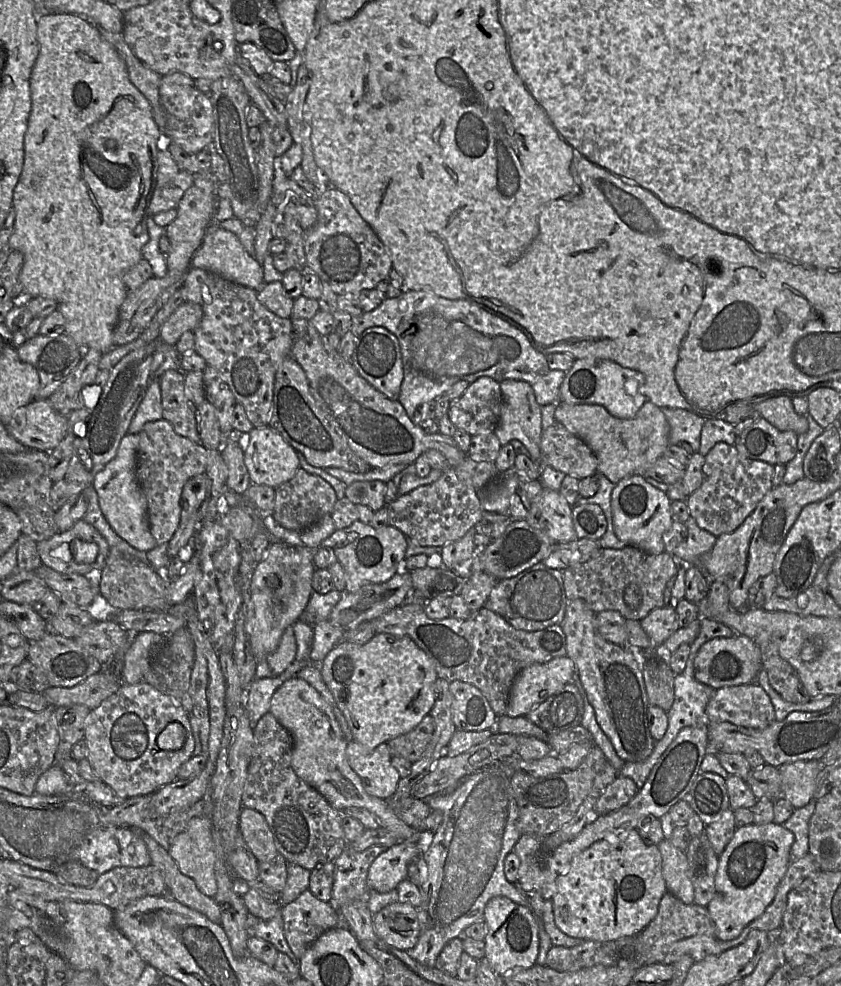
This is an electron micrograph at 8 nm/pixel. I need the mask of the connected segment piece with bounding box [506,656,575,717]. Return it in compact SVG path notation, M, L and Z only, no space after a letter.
M568 656L525 667L513 682L506 715L526 716L533 708L572 682L574 671L575 664Z

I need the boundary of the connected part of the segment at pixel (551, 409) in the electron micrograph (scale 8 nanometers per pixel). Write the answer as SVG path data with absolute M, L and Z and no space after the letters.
M408 290L396 298L385 298L379 307L370 312L352 317L350 331L359 337L366 329L375 326L386 328L398 339L404 374L398 401L411 420L419 406L432 404L456 382L464 380L471 384L486 376L498 383L506 379L528 382L533 388L536 402L542 407L542 432L555 422L556 403L566 372L550 369L546 356L532 346L522 331L484 311L478 303L446 299L431 290Z

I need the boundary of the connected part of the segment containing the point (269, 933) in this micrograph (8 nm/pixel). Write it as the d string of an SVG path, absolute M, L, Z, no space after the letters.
M281 911L270 920L260 920L249 913L246 928L250 937L257 937L272 943L279 952L286 954L299 965L299 961L286 941Z

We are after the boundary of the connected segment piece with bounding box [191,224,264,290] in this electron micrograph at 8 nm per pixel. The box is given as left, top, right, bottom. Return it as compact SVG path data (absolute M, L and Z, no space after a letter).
M216 224L208 226L201 246L191 259L191 267L209 271L253 290L259 290L264 284L261 264L245 251L238 238L232 232Z

